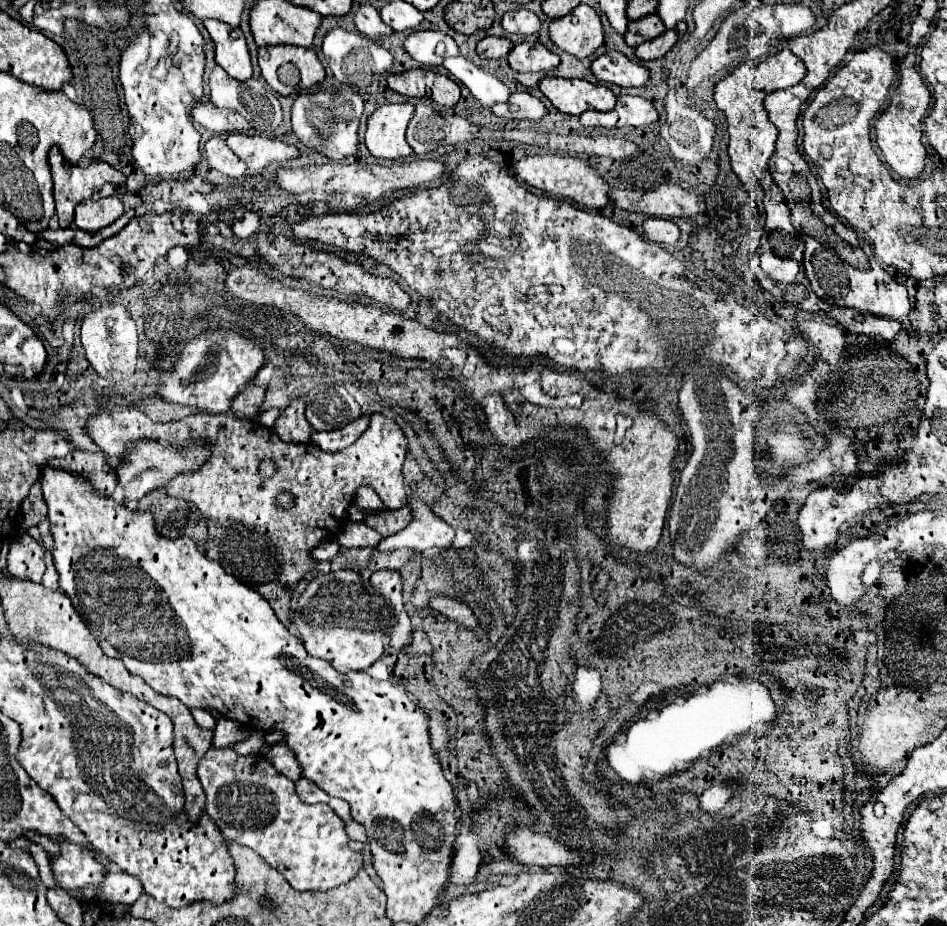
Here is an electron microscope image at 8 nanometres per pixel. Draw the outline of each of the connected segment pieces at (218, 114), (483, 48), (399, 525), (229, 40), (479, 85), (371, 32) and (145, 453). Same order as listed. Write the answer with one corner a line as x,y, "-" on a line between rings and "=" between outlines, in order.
210,101
196,103
196,107
192,109
192,119
196,119
198,125
202,125
204,129
208,129
216,135
234,133
234,125
228,119
228,111
214,107
=
484,37
476,47
482,59
502,59
502,57
508,57
512,49
514,45
506,37
=
402,507
402,509
382,509
378,513
368,513
364,525
378,531
382,537
388,537
404,529
408,521
410,521
410,509
=
206,19
204,27
214,41
216,63
238,81
252,79
252,61
242,29
230,27
216,19
=
454,57
446,59
444,67
454,75
460,83
464,83
470,93
480,101
482,107
492,107
496,103
508,103
510,99
510,89
498,81
494,75
482,71
478,65
464,57
=
364,5
360,7
360,11
356,13
354,17
354,23
356,23
356,29
370,37
370,39
378,39
378,37
388,37
394,33
392,27
386,27
386,23
382,23
380,19
380,13
372,7
372,5
=
136,443
130,455
124,459
122,467
116,471
118,485
124,489
124,503
130,505
138,501
142,495
146,495
148,491
162,487
162,483
168,483
168,479
172,479
174,475
200,467
208,455
210,451
202,445
192,445
178,453
178,451
172,451
172,447
162,447
158,443

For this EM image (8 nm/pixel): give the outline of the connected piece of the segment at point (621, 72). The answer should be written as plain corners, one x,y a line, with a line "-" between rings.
606,51
592,63
592,73
604,83
616,83
620,87
644,87
650,79
650,71
644,65
630,61
618,51

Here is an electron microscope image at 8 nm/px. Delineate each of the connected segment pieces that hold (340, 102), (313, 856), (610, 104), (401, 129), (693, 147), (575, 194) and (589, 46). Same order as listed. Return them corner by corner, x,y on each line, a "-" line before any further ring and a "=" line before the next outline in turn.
342,83
330,89
304,93
296,97
292,107
292,131
308,149
322,153
330,161
344,161
358,153
358,125
362,109
362,97
=
214,747
198,763
198,779
206,793
206,813
212,817
224,839
236,841
240,845
256,851
266,863
276,867
288,883
298,891
328,891
342,883
348,883
362,867
362,855
348,847
348,835
344,833
344,823
338,815
324,803
306,805
298,799
294,791
294,781
286,779
274,765
266,763
262,755
240,757
234,749
216,751
=
546,77
540,83
540,91
552,101
552,105
568,115
582,115
584,111
610,111
616,105
616,95
604,85
594,85
586,79
560,79
=
390,103
374,111
368,119
366,147
376,159
396,161
414,155
414,149
406,141
406,129
414,115
412,103
=
674,93
666,97
666,113
662,137
670,151
686,167
700,167
712,153
716,125
692,107
680,103
=
534,155
534,157
524,157
516,163
516,175
530,187
554,195
554,197
564,197
572,199
574,203
586,207
586,209
604,209
610,199
608,199
608,183
584,161
578,157
570,155
=
580,3
572,13
552,21
550,39
562,51
584,59
604,43
604,29
598,13
592,7

